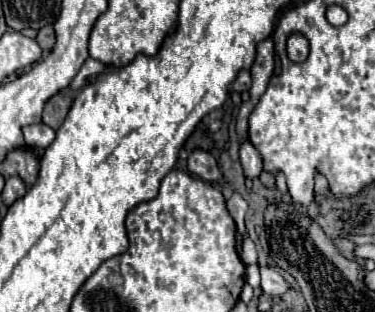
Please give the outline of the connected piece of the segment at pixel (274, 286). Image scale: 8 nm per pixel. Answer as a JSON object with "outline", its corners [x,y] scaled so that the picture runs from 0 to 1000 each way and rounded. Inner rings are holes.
{"outline":[[[696,853],[696,923],[712,942],[749,942],[749,936],[760,936],[771,923],[771,910],[733,865],[723,865],[712,853]]]}

